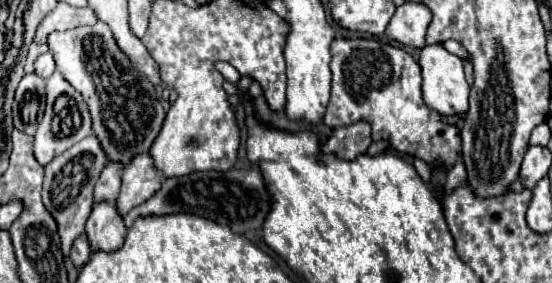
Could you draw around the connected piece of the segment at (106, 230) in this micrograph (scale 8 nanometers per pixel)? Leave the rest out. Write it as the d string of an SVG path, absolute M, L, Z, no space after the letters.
M97 202L85 224L91 250L117 250L125 240L125 222L117 212L115 202Z

